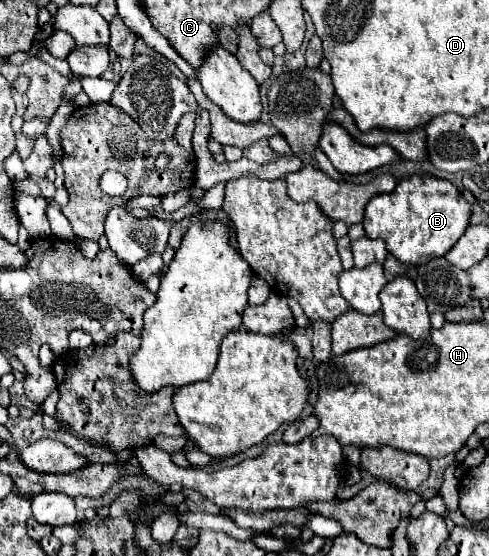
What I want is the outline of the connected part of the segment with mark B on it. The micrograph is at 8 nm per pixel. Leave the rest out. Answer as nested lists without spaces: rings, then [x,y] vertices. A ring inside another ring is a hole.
[[[415,174],[401,180],[393,192],[371,198],[365,208],[365,234],[369,238],[383,238],[387,250],[403,264],[425,264],[433,258],[445,256],[461,234],[467,230],[471,218],[471,204],[461,196],[459,188],[449,180],[431,174]]]

